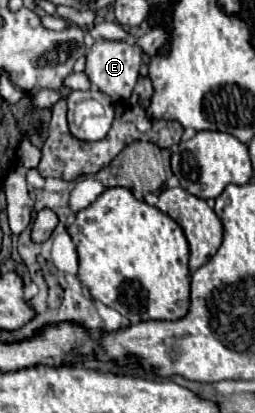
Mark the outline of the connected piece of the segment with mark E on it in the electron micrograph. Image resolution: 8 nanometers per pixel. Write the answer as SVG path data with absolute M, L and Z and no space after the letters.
M97 41L87 53L85 75L89 77L93 87L97 87L99 91L105 91L107 95L113 95L113 99L129 99L133 93L133 87L139 79L139 65L143 61L149 61L149 57L143 55L135 43L129 43L129 41Z

